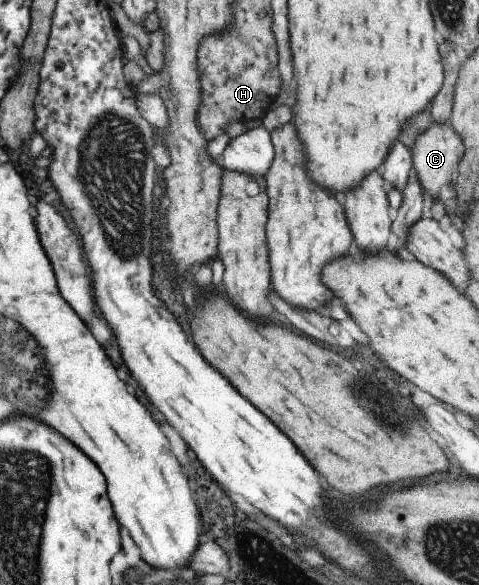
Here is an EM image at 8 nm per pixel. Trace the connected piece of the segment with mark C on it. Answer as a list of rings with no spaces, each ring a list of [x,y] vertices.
[[[432,121],[429,128],[425,130],[425,134],[417,136],[417,140],[413,144],[413,156],[411,156],[413,162],[411,162],[411,166],[413,173],[419,180],[419,184],[421,184],[421,190],[431,200],[437,200],[437,197],[443,198],[443,188],[453,182],[463,152],[463,143],[448,122]]]

